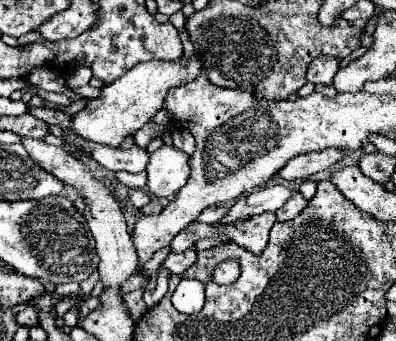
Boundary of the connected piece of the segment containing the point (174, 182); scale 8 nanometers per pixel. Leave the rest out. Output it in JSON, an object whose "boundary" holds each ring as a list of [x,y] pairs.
{"boundary":[[[163,145],[149,155],[147,189],[155,197],[175,195],[189,179],[189,155],[173,145]]]}

